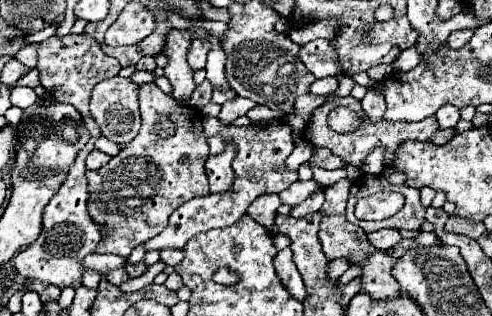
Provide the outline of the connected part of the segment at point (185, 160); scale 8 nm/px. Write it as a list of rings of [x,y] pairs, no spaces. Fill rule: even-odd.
[[[155,84],[139,86],[139,111],[143,124],[131,144],[121,148],[103,168],[87,172],[89,214],[91,218],[107,218],[113,226],[111,236],[99,242],[97,252],[101,254],[127,258],[135,246],[157,236],[167,226],[171,212],[179,204],[209,194],[209,180],[203,168],[209,146],[199,118],[201,112],[163,94]],[[163,120],[175,124],[175,134],[167,138],[157,134],[157,126]]]

